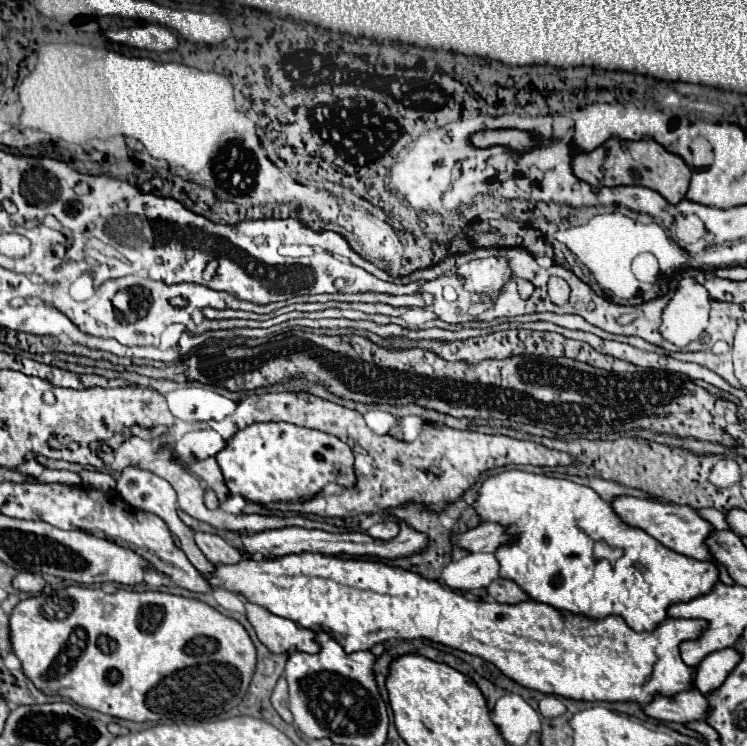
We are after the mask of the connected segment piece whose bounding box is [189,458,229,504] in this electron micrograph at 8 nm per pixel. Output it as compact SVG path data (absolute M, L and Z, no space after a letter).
M207 458L207 460L195 460L193 466L189 466L189 472L191 474L197 474L199 478L203 478L207 482L207 486L217 494L219 502L223 504L229 496L227 492L227 486L225 486L225 480L223 480L223 474L215 462L215 458Z

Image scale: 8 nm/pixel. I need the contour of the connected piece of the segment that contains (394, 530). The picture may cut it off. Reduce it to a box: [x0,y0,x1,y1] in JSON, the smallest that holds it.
[367,520,399,540]

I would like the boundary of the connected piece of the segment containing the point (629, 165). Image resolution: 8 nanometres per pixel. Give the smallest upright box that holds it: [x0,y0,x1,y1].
[571,138,691,204]

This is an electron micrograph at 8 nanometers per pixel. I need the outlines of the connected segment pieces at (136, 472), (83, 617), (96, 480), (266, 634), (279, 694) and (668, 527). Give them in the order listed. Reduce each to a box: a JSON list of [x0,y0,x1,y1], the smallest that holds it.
[[117,466,215,576],[9,586,255,722],[81,470,115,492],[239,596,321,654],[271,678,293,724],[613,496,731,584]]

